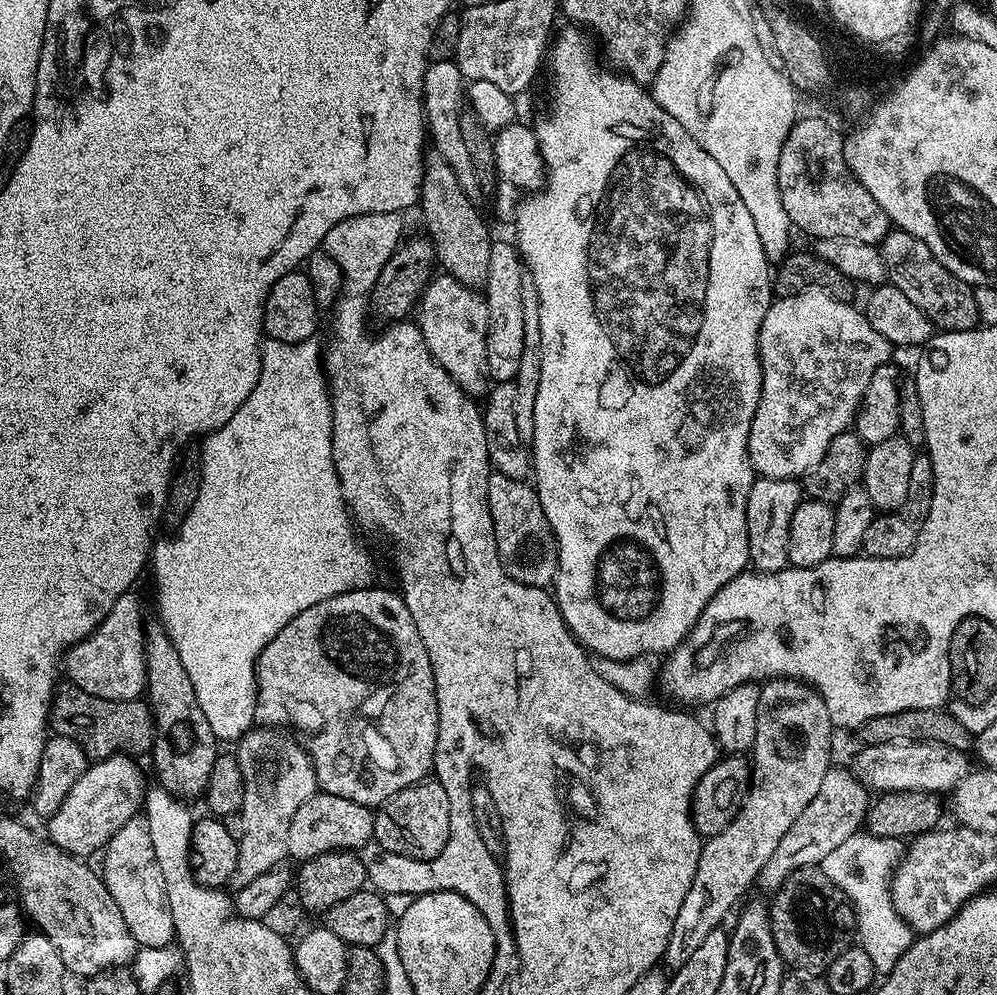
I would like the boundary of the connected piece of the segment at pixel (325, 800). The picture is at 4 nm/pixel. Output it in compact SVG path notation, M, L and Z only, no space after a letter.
M317 791L315 796L306 798L306 802L298 806L294 818L290 818L290 834L286 837L288 856L296 862L303 862L323 852L360 850L367 840L373 839L373 819L373 809L350 802L350 798L338 798L334 794Z

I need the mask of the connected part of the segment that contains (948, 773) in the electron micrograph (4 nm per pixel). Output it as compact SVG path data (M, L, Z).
M929 740L886 742L861 747L856 756L854 771L864 787L873 793L892 791L926 791L939 794L951 793L970 771L968 756L945 744Z

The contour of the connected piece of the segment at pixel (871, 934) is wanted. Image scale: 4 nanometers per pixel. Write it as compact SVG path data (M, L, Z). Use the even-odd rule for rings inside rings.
M857 834L846 838L838 850L826 854L818 867L826 874L826 878L830 878L830 882L834 882L834 886L844 891L844 897L851 902L856 912L855 939L859 947L870 954L877 973L886 974L898 966L898 958L902 958L902 954L906 954L912 945L914 933L892 905L890 877L894 870L888 866L888 860L880 864L880 856L876 856L876 852L884 852L884 844L876 844L876 836Z

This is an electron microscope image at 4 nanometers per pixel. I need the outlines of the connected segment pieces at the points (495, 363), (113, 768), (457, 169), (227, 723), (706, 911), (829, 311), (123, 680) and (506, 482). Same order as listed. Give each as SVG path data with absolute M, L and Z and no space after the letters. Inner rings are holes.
M493 239L490 246L490 270L482 287L482 295L488 311L488 337L486 338L486 362L488 375L495 382L515 380L518 366L522 363L522 350L524 349L524 335L522 334L522 278L526 270L520 258L520 250L511 239Z
M117 754L89 763L57 812L46 820L47 839L57 844L69 856L88 858L91 852L99 853L108 845L110 838L114 838L114 834L118 834L118 830L122 830L122 826L126 826L126 822L130 822L130 818L134 818L141 811L146 795L146 783L144 784L144 772L136 763L137 761L127 754Z
M433 59L424 71L424 119L426 132L434 143L435 151L441 152L450 162L454 174L458 174L458 182L466 190L466 194L474 201L481 199L482 193L478 186L478 178L474 174L474 165L470 163L470 154L462 139L460 114L466 108L466 81L458 70L455 59Z
M268 338L261 343L260 373L258 374L258 382L254 386L254 390L250 390L250 398L246 398L246 402L242 402L242 406L238 406L238 410L234 410L234 418L230 418L230 422L226 422L223 426L216 429L215 432L203 437L204 449L201 450L200 457L198 457L200 489L198 490L198 498L194 498L194 506L190 506L190 510L179 521L180 529L177 530L176 536L170 537L169 540L157 539L153 543L150 553L150 572L152 568L153 574L156 575L156 608L160 611L160 616L158 616L159 623L164 625L174 650L178 650L178 658L182 660L182 666L186 668L186 675L190 678L190 686L194 686L194 694L198 698L198 706L202 706L202 714L206 714L206 722L210 722L210 730L214 730L217 741L220 742L224 742L224 740L232 740L231 742L239 741L240 737L244 736L253 727L256 719L256 660L262 654L266 642L270 642L270 638L274 638L274 634L278 634L278 630L282 630L282 626L286 626L286 622L290 622L298 614L302 614L302 610L310 610L310 606L318 606L318 602L326 602L326 598L334 598L338 594L353 592L359 588L371 588L377 583L376 568L372 565L372 556L368 552L363 552L360 549L359 542L356 541L358 532L354 527L354 521L348 509L344 507L342 486L334 466L334 458L332 457L332 398L324 371L322 344L319 344L318 341L319 339L313 338L291 344L290 342L276 341Z
M773 678L761 687L758 722L750 749L752 782L748 785L748 793L744 795L742 806L730 822L730 826L703 841L698 870L694 870L694 882L690 882L690 890L686 890L686 899L678 910L678 918L674 918L674 930L670 930L670 942L666 942L666 950L662 957L663 963L669 964L669 969L678 969L682 962L688 961L694 955L694 950L702 946L702 938L706 938L710 930L721 927L725 923L723 920L727 918L728 911L732 907L735 909L749 895L748 887L757 883L762 866L770 860L770 854L774 852L786 830L790 830L794 818L798 818L798 814L802 814L802 810L810 804L814 794L818 794L828 769L833 767L832 732L834 733L834 725L826 710L826 702L822 702L812 685L802 680Z
M818 288L773 299L770 310L762 316L758 346L762 384L748 439L752 470L760 478L800 478L822 462L826 446L830 446L838 434L849 431L874 370L893 359L894 348L886 338L882 338L882 334L878 334L878 330L874 330L874 326L870 326L855 303L839 300L832 293Z
M131 592L118 598L102 623L85 639L88 644L80 640L80 648L72 645L76 652L71 648L67 651L72 655L72 660L64 660L64 668L72 668L72 673L67 676L69 683L92 697L106 701L130 701L139 699L147 689L144 618L136 595Z
M492 470L488 474L486 498L498 554L506 574L526 586L548 588L556 579L560 563L554 530L550 530L550 522L546 522L546 514L542 510L542 502L538 502L535 487L523 480L506 478L506 474Z

